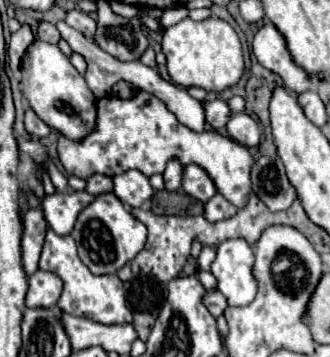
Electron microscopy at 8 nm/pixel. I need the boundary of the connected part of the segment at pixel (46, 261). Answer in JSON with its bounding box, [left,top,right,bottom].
[39,228,133,324]

